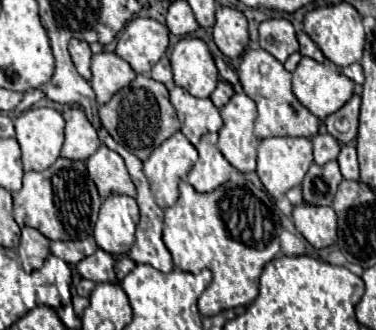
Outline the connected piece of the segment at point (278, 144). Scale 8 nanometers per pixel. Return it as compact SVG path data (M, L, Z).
M269 137L269 139L263 139L259 145L257 175L263 181L265 189L275 199L279 199L281 195L285 195L285 191L289 191L291 187L295 187L303 181L311 163L313 163L311 139L307 139L307 137Z

